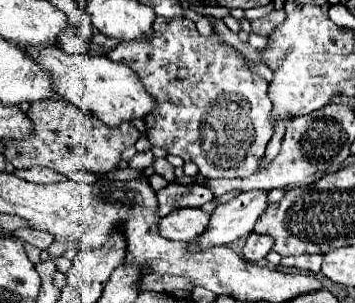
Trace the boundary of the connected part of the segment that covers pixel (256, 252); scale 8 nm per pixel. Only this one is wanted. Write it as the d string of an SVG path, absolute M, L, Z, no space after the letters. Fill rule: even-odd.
M251 233L247 237L245 247L243 247L243 259L251 261L251 263L257 263L257 261L265 259L265 255L271 251L271 247L273 247L273 239L269 239L265 235Z

